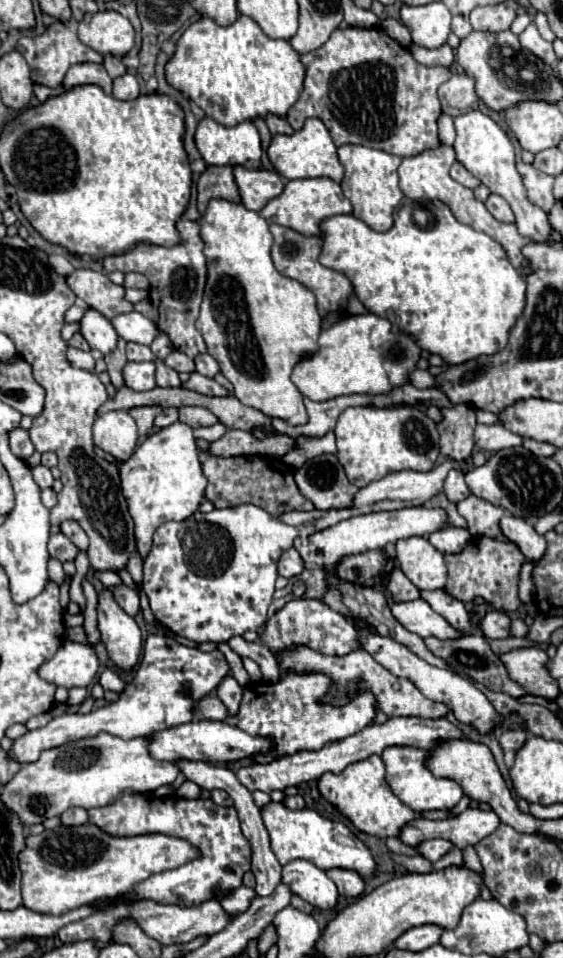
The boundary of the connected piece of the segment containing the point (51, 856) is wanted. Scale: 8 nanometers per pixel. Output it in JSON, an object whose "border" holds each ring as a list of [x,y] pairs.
{"border":[[[93,824],[59,826],[37,836],[29,834],[25,850],[19,854],[23,906],[41,914],[65,914],[83,904],[129,892],[151,874],[177,868],[193,858],[199,858],[195,846],[163,834],[115,838]]]}

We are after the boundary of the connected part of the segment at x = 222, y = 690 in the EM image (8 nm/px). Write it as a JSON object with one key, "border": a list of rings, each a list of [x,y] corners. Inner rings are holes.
{"border":[[[231,676],[223,678],[221,686],[217,688],[217,696],[225,704],[229,716],[235,716],[239,712],[239,702],[241,702],[241,696],[243,696],[243,688],[235,682],[235,678],[231,678]]]}

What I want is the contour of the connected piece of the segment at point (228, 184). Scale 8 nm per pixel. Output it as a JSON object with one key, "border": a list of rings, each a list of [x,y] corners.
{"border":[[[207,166],[197,180],[197,208],[203,214],[211,198],[241,202],[231,166]]]}

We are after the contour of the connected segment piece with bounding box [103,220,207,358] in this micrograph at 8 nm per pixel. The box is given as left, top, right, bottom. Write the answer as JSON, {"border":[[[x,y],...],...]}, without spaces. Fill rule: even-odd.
{"border":[[[179,220],[177,230],[181,236],[181,242],[171,248],[155,246],[155,244],[139,244],[133,250],[119,254],[119,256],[107,256],[103,260],[105,272],[139,272],[145,274],[151,282],[155,296],[159,300],[159,320],[157,326],[171,338],[175,350],[195,358],[201,352],[207,352],[203,336],[195,328],[195,320],[199,316],[199,304],[205,288],[205,256],[203,256],[203,240],[199,236],[199,224],[191,220]]]}

